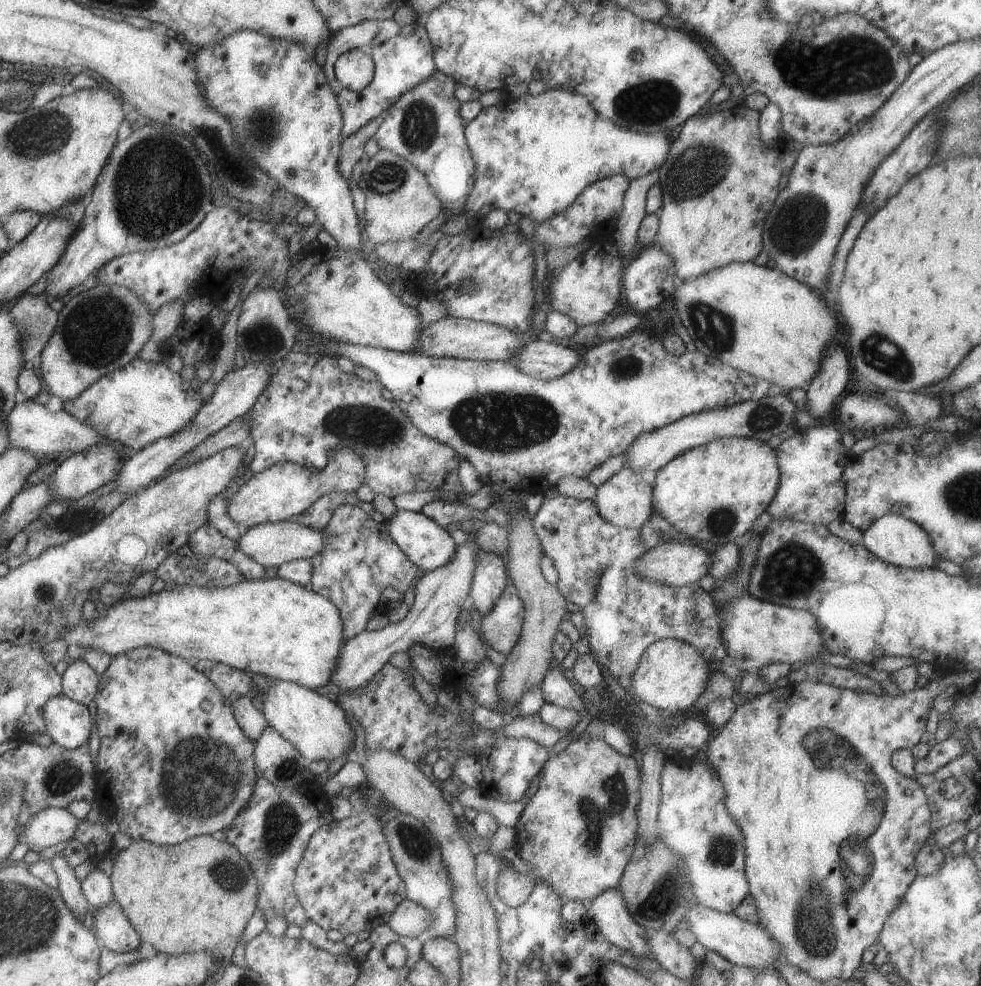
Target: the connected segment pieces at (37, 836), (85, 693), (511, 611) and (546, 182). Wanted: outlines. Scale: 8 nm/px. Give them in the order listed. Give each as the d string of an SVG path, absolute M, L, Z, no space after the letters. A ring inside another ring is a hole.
M53 807L44 808L26 824L25 827L17 829L19 844L33 844L38 849L50 847L72 838L81 821L71 814L66 808L55 809Z
M77 658L68 661L60 677L62 694L91 709L97 692L98 674L85 661Z
M507 582L489 614L481 617L480 631L487 645L508 655L519 638L524 606L513 583Z
M545 89L537 96L527 92L519 99L482 108L479 114L464 124L464 137L475 167L473 186L464 202L464 210L481 216L493 209L516 212L538 225L561 214L577 195L593 181L610 174L624 174L628 179L656 171L669 150L671 139L666 132L636 133L619 128L597 114L589 101L567 89Z

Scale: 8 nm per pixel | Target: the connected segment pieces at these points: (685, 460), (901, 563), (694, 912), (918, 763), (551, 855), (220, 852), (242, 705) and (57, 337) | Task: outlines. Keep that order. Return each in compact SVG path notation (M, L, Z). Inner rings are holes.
M743 437L718 438L678 454L657 471L650 484L652 512L657 511L683 536L696 541L716 545L739 542L750 531L755 518L773 500L779 475L777 455L765 441Z
M893 513L881 515L862 532L862 545L886 564L906 569L937 568L938 559L941 559L925 530L909 519Z
M699 903L691 905L684 914L684 924L692 930L697 942L705 950L713 950L733 965L764 969L778 960L782 962L782 954L778 942L759 923L753 924L733 913L720 913L716 910L702 907Z
M950 736L938 743L932 742L924 759L914 759L914 774L916 776L934 773L963 752L961 742Z
M577 737L558 754L551 753L541 767L538 788L514 824L516 854L533 865L531 874L518 873L503 863L496 876L497 896L509 908L526 901L533 881L548 882L561 900L595 898L605 889L618 886L637 841L637 809L640 801L638 759L619 754L599 737Z
M197 835L176 845L131 840L114 859L110 875L112 893L141 941L149 942L157 953L177 956L205 951L220 960L230 958L247 921L255 912L257 900L256 878L234 846L212 835Z
M239 697L231 704L232 713L243 734L255 742L268 725L257 703L249 697Z
M97 283L94 287L77 293L58 312L53 334L40 352L40 368L37 372L41 383L49 394L57 396L61 402L80 395L82 390L98 378L120 369L137 357L141 346L152 336L152 315L148 306L124 286Z

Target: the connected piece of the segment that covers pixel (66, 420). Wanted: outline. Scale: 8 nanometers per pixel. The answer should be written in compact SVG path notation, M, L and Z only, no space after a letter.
M29 400L17 403L9 411L5 424L8 443L15 448L28 450L35 456L53 457L56 453L65 451L73 454L97 443L109 443L104 439L101 440L96 430L94 431L89 425L73 418L63 409L52 413L43 405Z

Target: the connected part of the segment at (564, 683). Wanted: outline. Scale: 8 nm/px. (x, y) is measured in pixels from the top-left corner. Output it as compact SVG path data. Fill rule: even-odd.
M553 659L550 669L545 673L544 679L539 684L544 702L577 711L581 708L582 700L579 700L579 694L571 688L569 681L555 668L557 665L559 663Z

